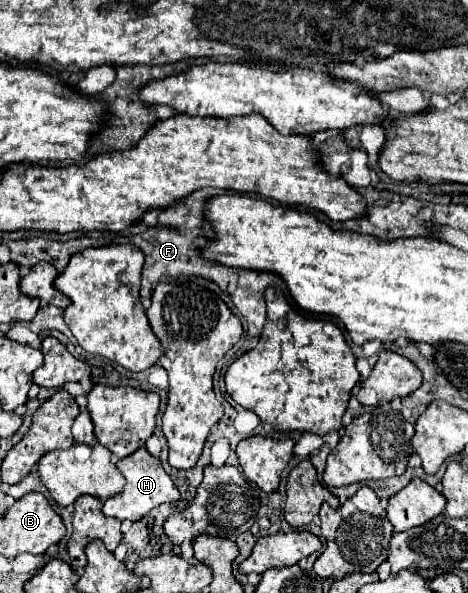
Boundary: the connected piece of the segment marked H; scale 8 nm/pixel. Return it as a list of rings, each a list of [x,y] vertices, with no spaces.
[[[144,447],[138,449],[136,453],[120,459],[116,463],[116,467],[120,469],[120,473],[126,479],[126,485],[122,489],[122,493],[106,499],[104,503],[104,515],[106,517],[114,517],[118,521],[140,521],[144,515],[148,515],[154,507],[162,505],[162,503],[174,503],[180,499],[180,491],[176,489],[176,485],[172,483],[172,479],[166,475],[166,471],[162,469],[162,463],[158,457],[152,457]]]

